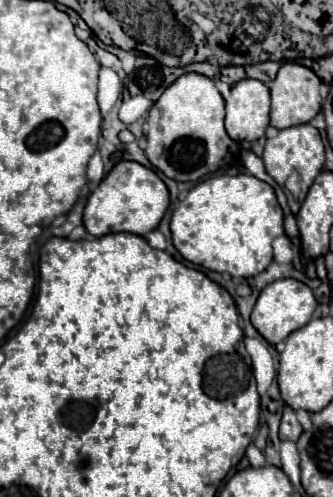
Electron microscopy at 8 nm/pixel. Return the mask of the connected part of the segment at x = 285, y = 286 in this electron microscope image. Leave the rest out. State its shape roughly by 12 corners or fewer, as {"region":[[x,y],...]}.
{"region":[[295,278],[267,284],[251,324],[271,344],[309,322],[317,300]]}

